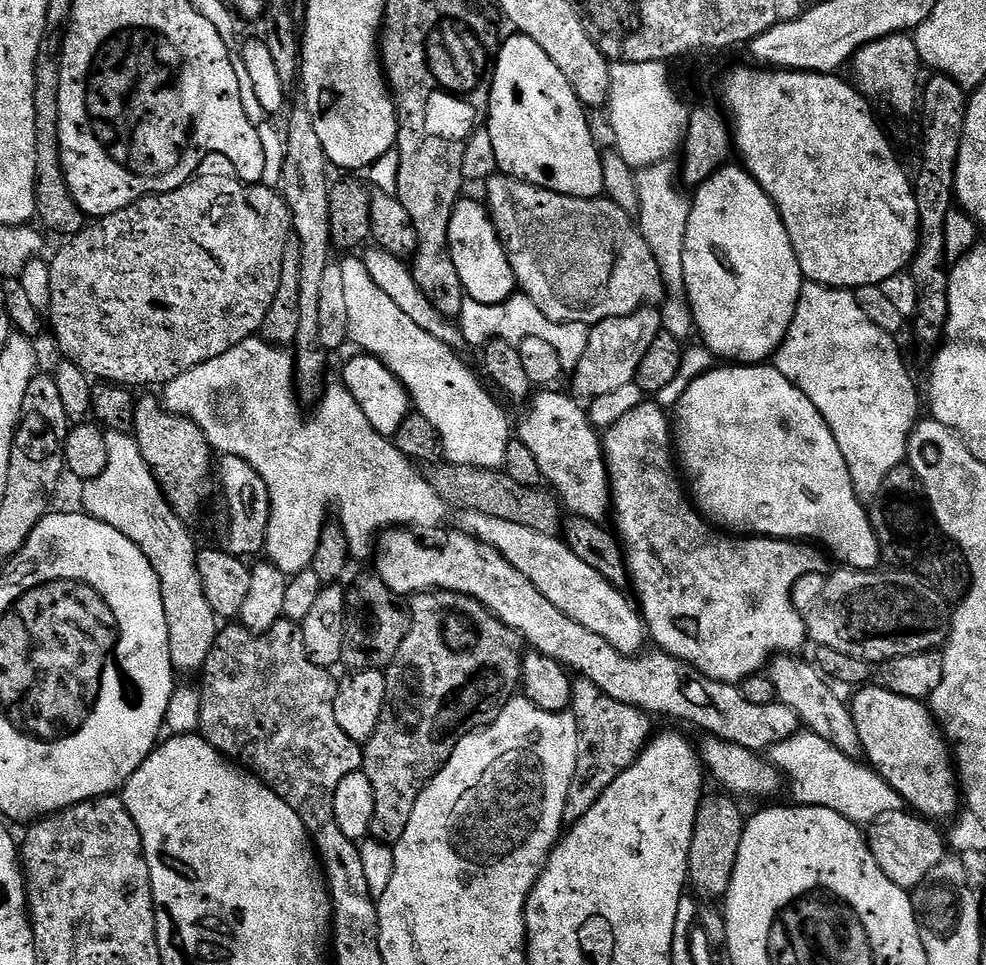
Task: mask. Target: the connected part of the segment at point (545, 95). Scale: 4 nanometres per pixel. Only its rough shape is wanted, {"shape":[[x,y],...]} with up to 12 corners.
{"shape":[[534,38],[501,43],[486,117],[501,173],[603,197],[602,152]]}

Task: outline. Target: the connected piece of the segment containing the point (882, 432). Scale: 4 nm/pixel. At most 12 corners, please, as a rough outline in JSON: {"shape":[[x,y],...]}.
{"shape":[[808,282],[774,357],[854,494],[905,463],[916,384],[855,291]]}

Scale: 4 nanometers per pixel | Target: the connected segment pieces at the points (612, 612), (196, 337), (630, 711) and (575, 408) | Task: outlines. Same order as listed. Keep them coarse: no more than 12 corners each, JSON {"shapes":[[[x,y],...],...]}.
{"shapes":[[[481,512],[463,531],[497,548],[574,622],[619,652],[646,625],[563,539]],[[197,175],[51,257],[46,324],[139,390],[263,329],[292,215]],[[572,681],[580,737],[564,823],[577,824],[654,735],[649,713]],[[540,390],[520,420],[572,516],[607,521],[601,433],[575,395]]]}

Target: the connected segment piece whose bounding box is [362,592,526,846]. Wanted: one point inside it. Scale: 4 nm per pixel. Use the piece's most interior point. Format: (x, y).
(457, 668)

